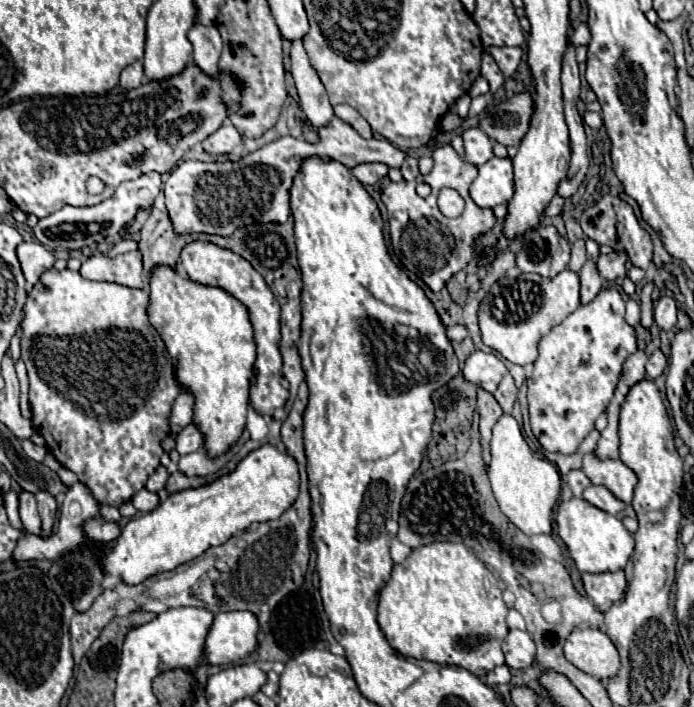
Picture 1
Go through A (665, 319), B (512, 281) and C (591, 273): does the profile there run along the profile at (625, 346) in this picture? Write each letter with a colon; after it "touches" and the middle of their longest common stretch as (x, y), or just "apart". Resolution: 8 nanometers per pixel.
A: apart
B: touches (550, 330)
C: touches (594, 298)

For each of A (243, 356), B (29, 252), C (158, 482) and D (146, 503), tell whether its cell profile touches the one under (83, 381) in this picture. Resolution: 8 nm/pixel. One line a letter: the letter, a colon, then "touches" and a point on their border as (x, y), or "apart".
A: touches (162, 340)
B: touches (40, 276)
C: touches (149, 475)
D: touches (136, 493)

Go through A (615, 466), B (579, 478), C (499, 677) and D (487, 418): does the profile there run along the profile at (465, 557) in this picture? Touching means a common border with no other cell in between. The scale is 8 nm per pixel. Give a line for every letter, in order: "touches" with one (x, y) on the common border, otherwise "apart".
A: apart
B: apart
C: touches (493, 669)
D: apart

